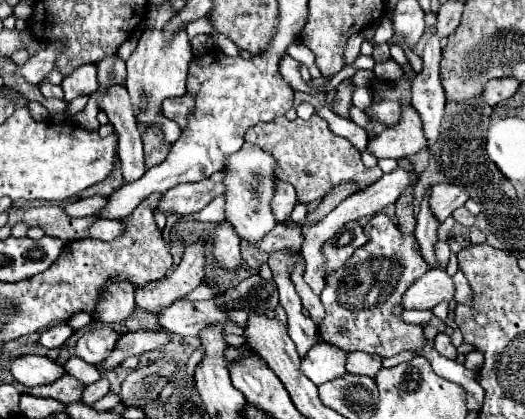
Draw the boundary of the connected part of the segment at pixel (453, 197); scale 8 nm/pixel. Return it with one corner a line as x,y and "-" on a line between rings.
436,184
430,194
430,210
438,222
444,222
456,208
468,200
466,190
458,184

